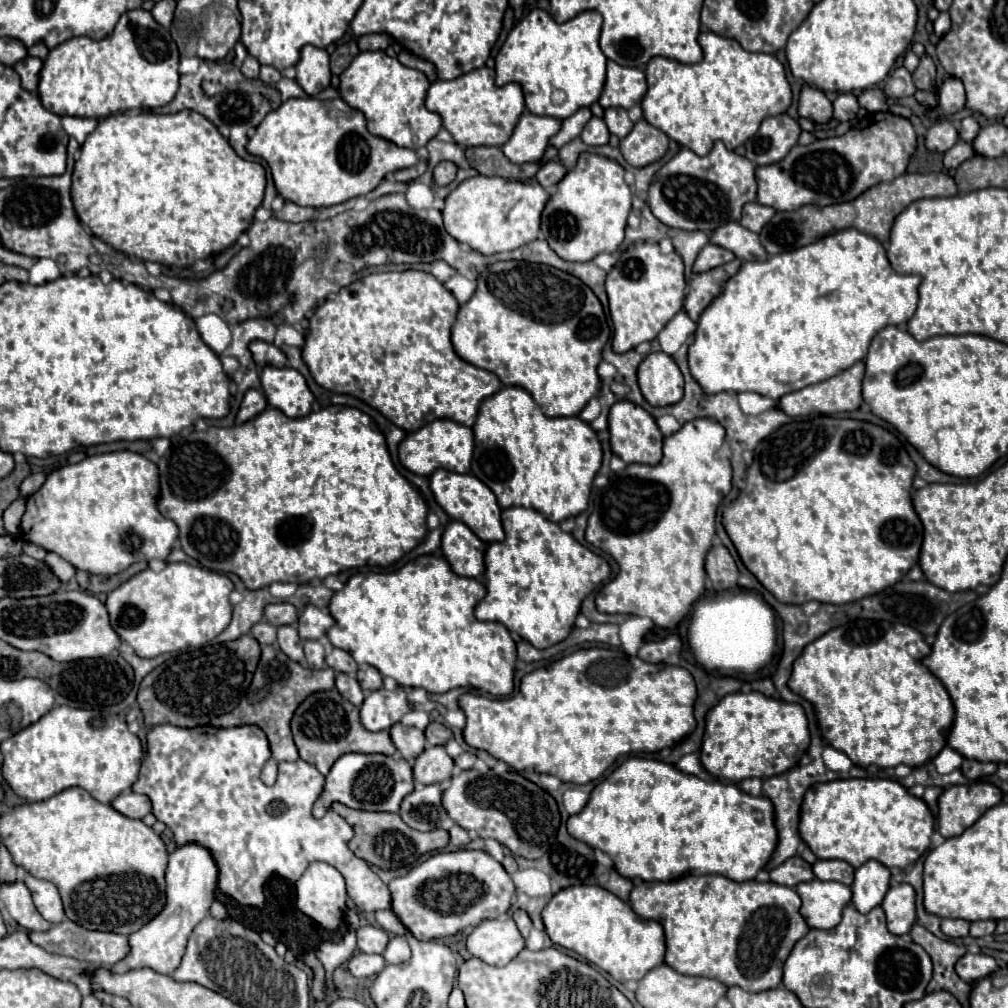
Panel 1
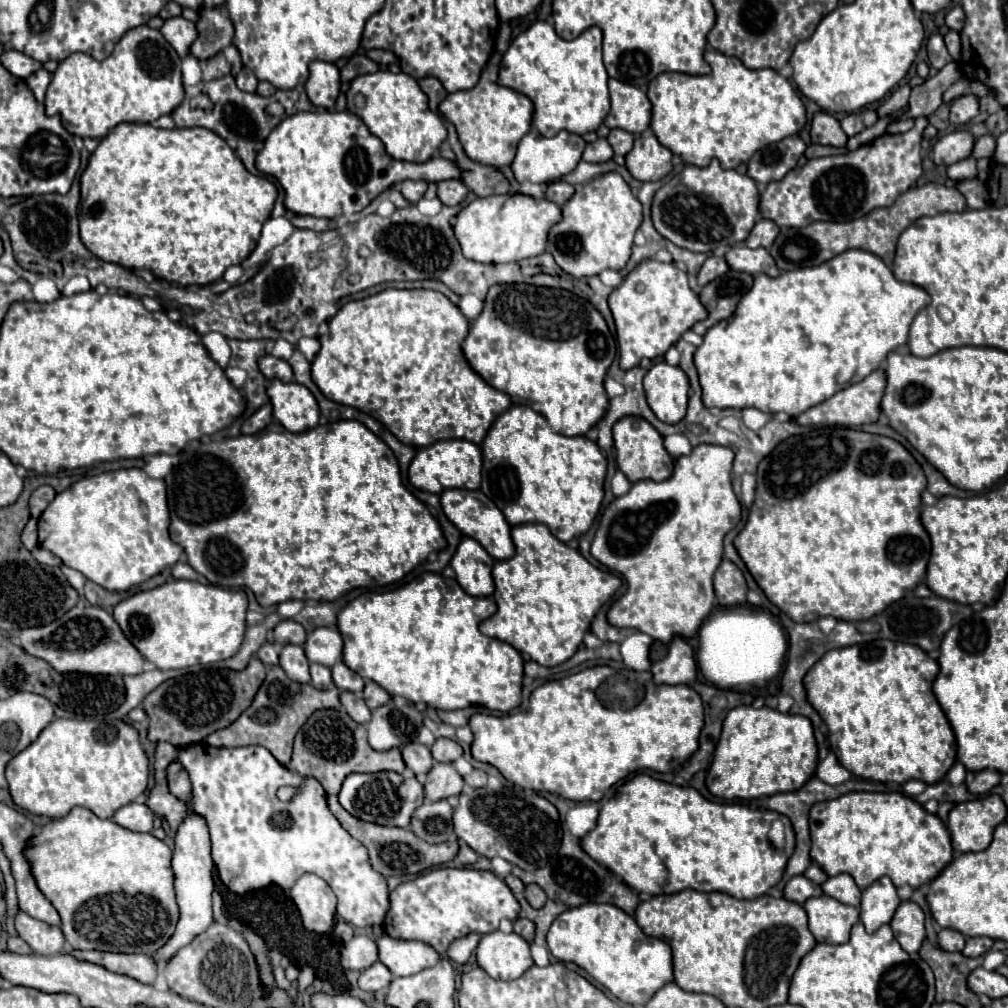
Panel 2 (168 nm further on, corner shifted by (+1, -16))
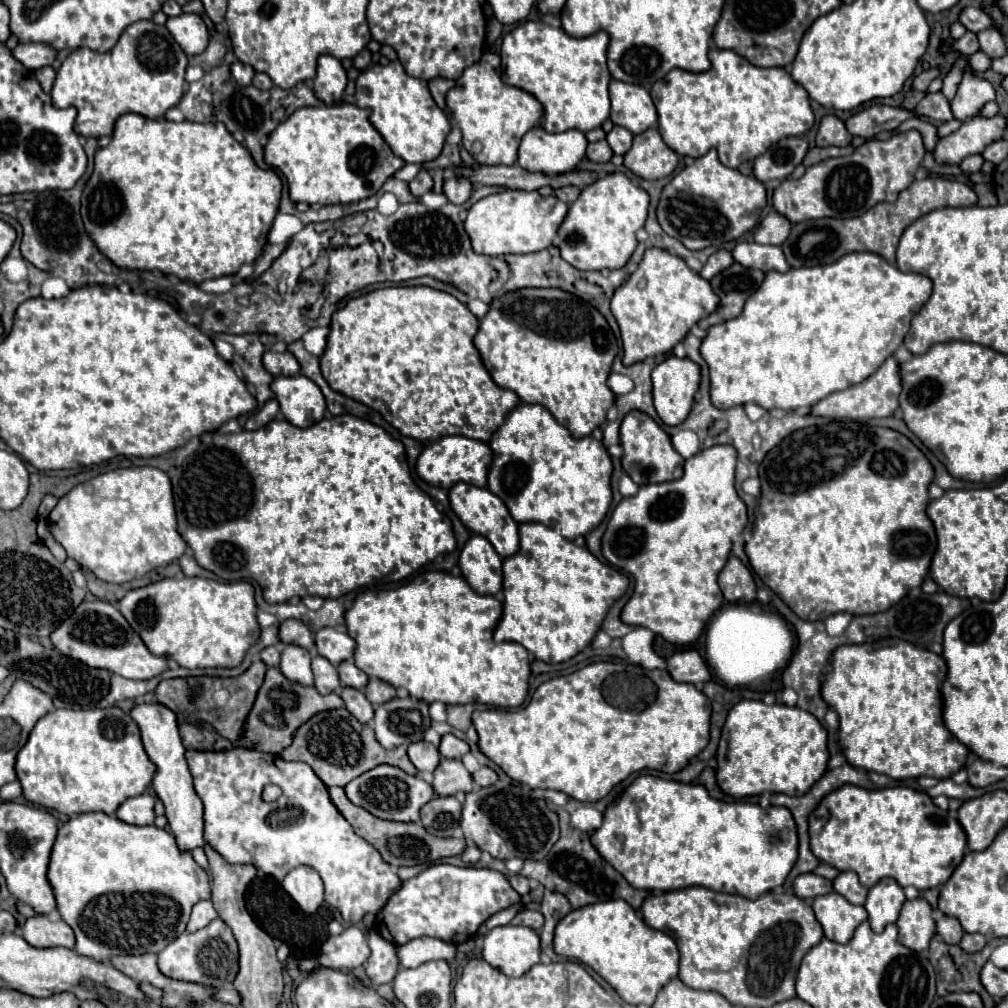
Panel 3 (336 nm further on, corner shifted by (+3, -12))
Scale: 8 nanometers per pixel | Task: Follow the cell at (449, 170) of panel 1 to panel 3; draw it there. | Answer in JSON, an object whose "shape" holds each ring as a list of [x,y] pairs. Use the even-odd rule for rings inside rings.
{"shape":[[[448,176],[444,180],[444,194],[452,204],[464,204],[472,194],[472,182],[466,176]]]}

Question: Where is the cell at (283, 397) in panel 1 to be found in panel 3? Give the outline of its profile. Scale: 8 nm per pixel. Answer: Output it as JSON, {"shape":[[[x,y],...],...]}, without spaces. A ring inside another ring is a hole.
{"shape":[[[276,376],[272,382],[272,392],[280,402],[280,412],[284,418],[300,428],[312,426],[324,418],[326,400],[320,388],[306,376]]]}

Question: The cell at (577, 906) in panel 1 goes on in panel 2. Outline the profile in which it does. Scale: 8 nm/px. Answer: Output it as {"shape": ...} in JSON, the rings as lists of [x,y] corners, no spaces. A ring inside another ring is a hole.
{"shape":[[[588,902],[562,912],[548,930],[548,948],[560,962],[574,962],[596,982],[626,1004],[646,1004],[650,996],[672,982],[672,950],[660,940],[646,936],[636,920],[614,904]]]}

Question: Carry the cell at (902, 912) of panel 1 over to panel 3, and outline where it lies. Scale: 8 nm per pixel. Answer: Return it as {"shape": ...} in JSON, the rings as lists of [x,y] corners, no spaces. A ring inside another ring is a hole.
{"shape":[[[924,898],[906,900],[896,924],[900,930],[898,932],[900,942],[914,952],[926,950],[932,936],[936,934],[936,924],[932,920],[932,906]]]}

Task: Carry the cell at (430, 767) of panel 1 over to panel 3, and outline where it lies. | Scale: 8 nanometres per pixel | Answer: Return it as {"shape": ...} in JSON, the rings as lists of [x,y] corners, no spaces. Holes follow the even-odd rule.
{"shape":[[[444,758],[438,764],[438,768],[434,770],[432,786],[438,796],[454,796],[456,792],[470,792],[472,790],[472,776],[464,768],[462,760]]]}

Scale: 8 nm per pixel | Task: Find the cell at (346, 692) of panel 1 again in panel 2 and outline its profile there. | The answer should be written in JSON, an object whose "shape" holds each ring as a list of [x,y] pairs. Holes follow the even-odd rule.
{"shape":[[[342,690],[342,692],[340,692],[340,702],[342,702],[342,706],[346,708],[348,716],[350,716],[352,720],[356,720],[358,724],[364,724],[364,722],[370,720],[370,710],[366,708],[362,696],[358,696],[358,694],[354,694],[354,692]]]}

